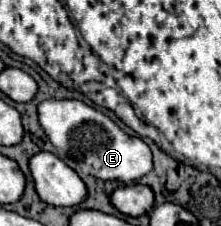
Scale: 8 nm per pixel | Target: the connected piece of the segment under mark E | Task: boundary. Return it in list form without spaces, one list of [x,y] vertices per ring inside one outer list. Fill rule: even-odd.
[[[46,100],[38,108],[38,118],[48,140],[62,152],[70,150],[74,160],[86,158],[88,174],[100,180],[118,180],[128,184],[146,176],[154,168],[152,150],[142,138],[128,136],[104,112],[90,108],[80,100]]]

